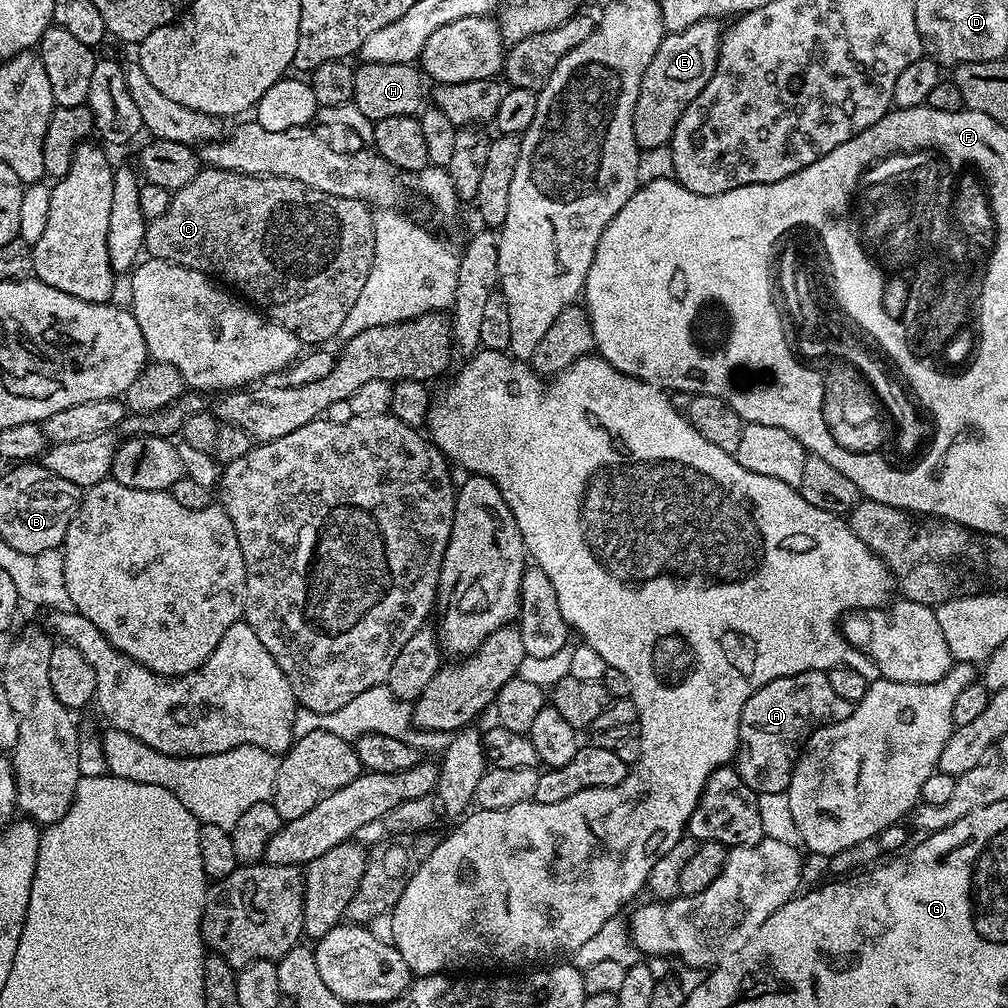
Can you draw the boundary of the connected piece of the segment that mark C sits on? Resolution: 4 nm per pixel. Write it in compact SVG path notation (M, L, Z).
M208 166L190 182L186 182L186 186L182 186L177 192L171 193L167 210L158 218L151 220L145 227L144 246L147 255L152 255L149 257L153 261L165 260L171 264L193 268L203 272L209 278L215 277L217 281L223 282L229 289L235 290L241 297L251 301L268 319L286 326L286 330L290 330L300 339L301 345L324 346L327 345L324 344L327 340L333 339L335 341L339 337L342 322L346 322L346 314L350 314L350 306L354 306L354 302L358 302L358 298L362 294L362 286L366 286L366 278L370 278L370 266L374 262L375 237L373 209L362 200L342 198L334 194L322 194L322 190L305 188L302 182L290 178L244 176L240 172L227 172L221 168Z

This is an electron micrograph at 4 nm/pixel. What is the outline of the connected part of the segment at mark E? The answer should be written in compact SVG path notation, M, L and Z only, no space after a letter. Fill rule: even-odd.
M719 19L699 20L676 31L680 32L669 31L665 35L658 54L650 58L650 66L646 66L646 74L642 74L642 86L634 106L634 138L641 149L662 147L671 141L678 118L682 118L686 106L698 98L716 69L722 35Z

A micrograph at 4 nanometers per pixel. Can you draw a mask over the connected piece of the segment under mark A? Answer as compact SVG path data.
M803 672L766 682L742 706L740 746L734 757L736 772L758 794L787 792L796 761L812 733L825 724L850 718L854 705L830 687L827 672Z

